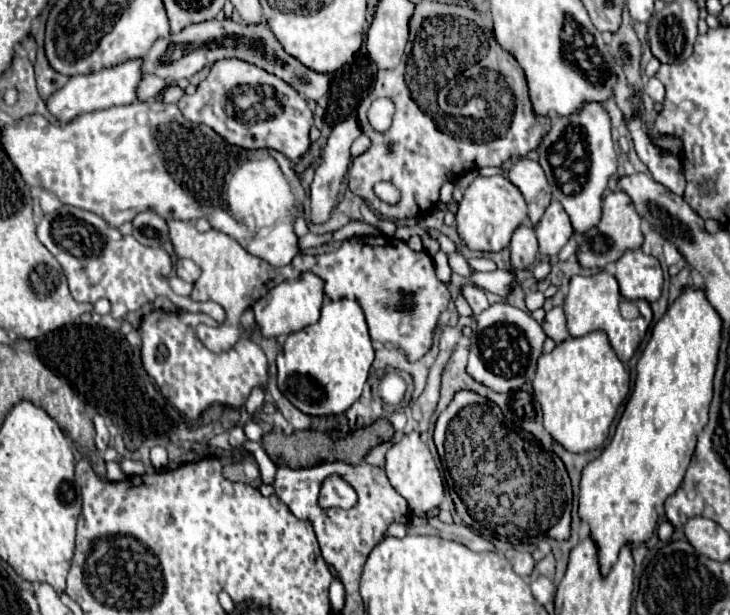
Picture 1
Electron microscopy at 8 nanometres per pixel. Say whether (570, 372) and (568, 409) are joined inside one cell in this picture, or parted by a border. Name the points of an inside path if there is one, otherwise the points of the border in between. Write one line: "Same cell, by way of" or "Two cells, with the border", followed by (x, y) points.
Same cell, by way of (565, 406)

